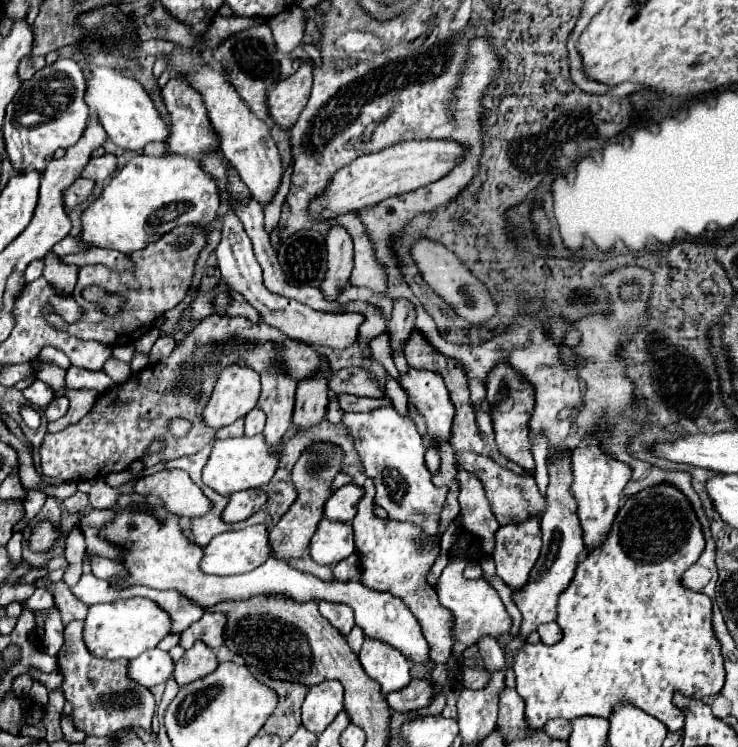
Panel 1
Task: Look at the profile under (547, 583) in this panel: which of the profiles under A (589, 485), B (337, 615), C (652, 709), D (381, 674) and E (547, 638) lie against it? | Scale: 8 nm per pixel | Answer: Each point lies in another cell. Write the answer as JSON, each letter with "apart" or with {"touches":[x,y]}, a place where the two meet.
{"A":{"touches":[576,503]},"B":"apart","C":{"touches":[566,588]},"D":"apart","E":{"touches":[545,622]}}

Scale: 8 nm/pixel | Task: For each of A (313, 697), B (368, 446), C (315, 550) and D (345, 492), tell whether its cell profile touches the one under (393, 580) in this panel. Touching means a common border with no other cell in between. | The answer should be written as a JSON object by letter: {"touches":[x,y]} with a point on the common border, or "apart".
{"A":"apart","B":{"touches":[418,525]},"C":{"touches":[353,537]},"D":{"touches":[356,504]}}

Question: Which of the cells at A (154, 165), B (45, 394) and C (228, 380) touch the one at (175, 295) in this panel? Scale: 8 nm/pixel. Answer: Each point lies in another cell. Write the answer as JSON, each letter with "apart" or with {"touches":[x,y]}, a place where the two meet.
{"A":{"touches":[167,232]},"B":"apart","C":"apart"}

